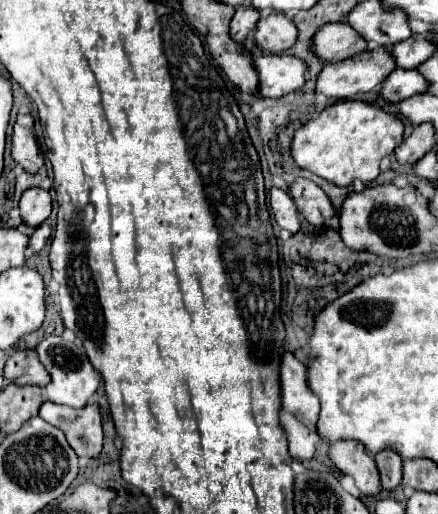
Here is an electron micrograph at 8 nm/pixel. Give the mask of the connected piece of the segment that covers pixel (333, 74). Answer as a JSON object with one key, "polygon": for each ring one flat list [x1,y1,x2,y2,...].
{"polygon":[[378,47,374,49,372,53,364,51,360,55,354,55,350,59,344,59,340,63,326,63,324,69,320,71,318,75,318,81,316,81,316,89,314,93,316,95,324,95,328,99,350,99,350,97,356,97,360,93,368,93,372,91,376,85,382,83,384,77,388,77,390,71,394,71,396,65,394,65,394,59,392,55,388,53,386,47]]}

